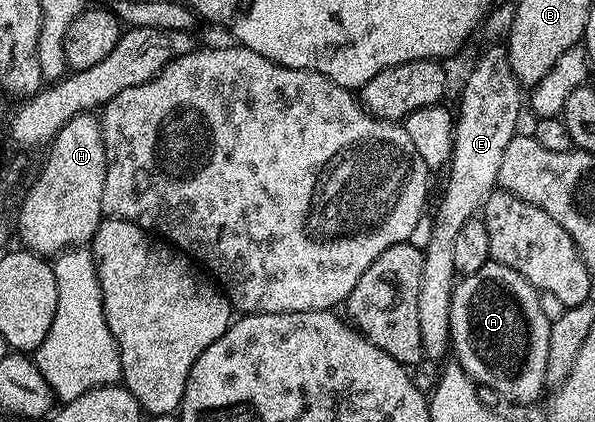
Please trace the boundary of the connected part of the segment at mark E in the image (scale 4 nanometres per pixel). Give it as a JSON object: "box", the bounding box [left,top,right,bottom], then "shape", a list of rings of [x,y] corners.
{"box":[420,45,524,359],"shape":[[[501,45],[486,50],[478,58],[478,63],[470,70],[466,83],[462,86],[462,103],[456,109],[454,124],[454,151],[450,157],[448,173],[450,180],[446,184],[446,192],[442,198],[442,207],[438,210],[438,219],[430,230],[430,239],[424,245],[422,256],[422,279],[420,280],[420,340],[422,352],[427,359],[445,359],[450,344],[450,305],[454,295],[456,281],[456,236],[460,236],[460,228],[468,224],[485,207],[486,201],[498,186],[500,160],[504,160],[504,148],[519,133],[518,117],[524,110],[524,87],[516,80],[510,67],[510,56]]]}

